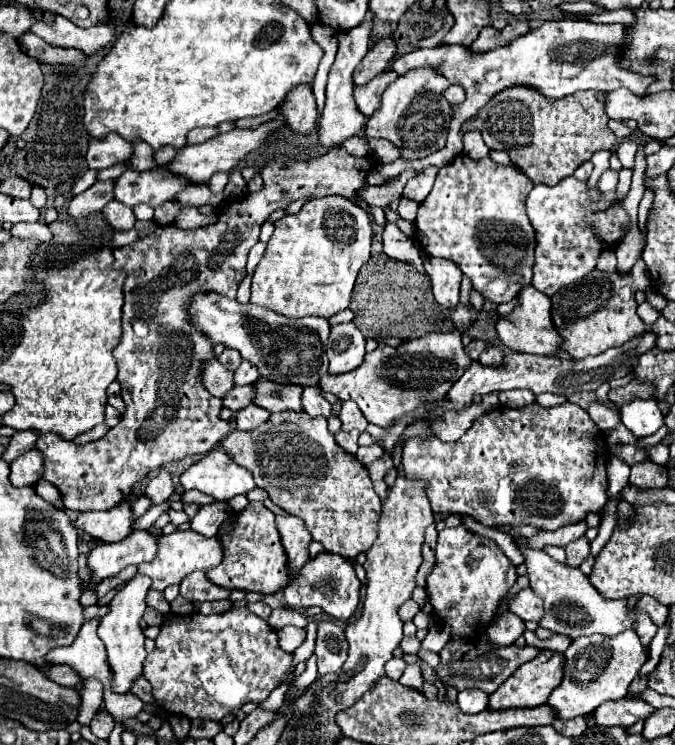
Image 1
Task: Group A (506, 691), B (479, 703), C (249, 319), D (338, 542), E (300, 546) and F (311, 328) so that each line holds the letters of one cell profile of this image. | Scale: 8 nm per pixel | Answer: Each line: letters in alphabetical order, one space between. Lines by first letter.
A
B
C F
D
E

